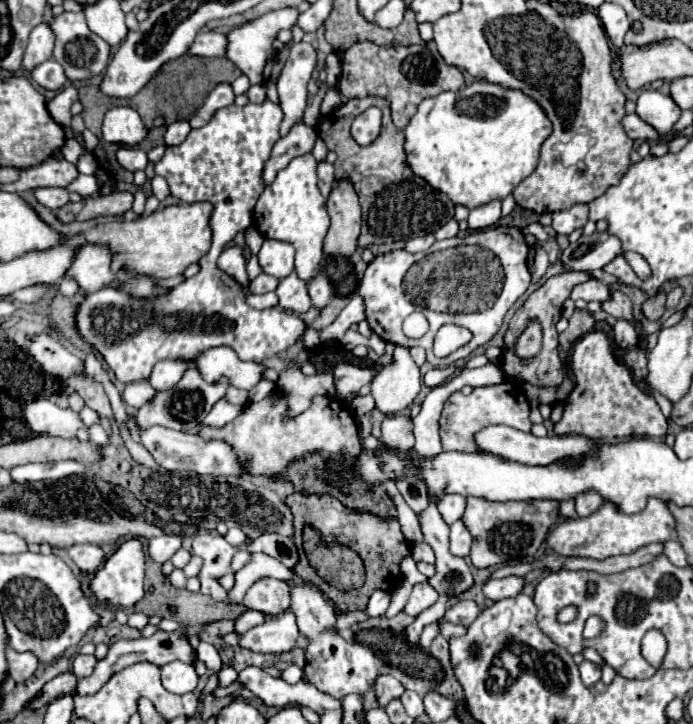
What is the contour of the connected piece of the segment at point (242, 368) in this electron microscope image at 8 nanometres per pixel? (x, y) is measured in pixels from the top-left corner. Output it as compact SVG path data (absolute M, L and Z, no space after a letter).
M216 346L212 350L204 350L188 364L198 366L206 382L218 382L220 376L226 376L230 386L242 390L252 390L262 380L262 374L266 370L262 362L240 360L230 346Z

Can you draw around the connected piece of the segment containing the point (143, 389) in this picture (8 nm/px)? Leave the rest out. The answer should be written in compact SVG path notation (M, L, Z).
M146 380L144 382L130 382L124 388L124 402L134 408L140 408L146 400L152 400L154 394L156 394L156 390Z

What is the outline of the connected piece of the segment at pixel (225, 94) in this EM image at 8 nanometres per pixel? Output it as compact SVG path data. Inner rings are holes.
M222 82L222 84L218 84L218 86L210 92L210 96L208 96L206 102L204 102L204 106L202 106L202 108L198 110L198 114L190 120L190 126L192 126L192 128L204 126L204 124L212 118L212 114L214 114L216 110L220 110L220 108L224 108L224 106L230 106L230 104L234 104L232 84Z

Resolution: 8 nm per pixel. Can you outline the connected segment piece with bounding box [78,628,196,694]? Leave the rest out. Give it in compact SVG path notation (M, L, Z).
M182 628L174 630L174 632L162 632L158 630L154 636L150 638L138 638L138 640L118 640L110 646L106 658L102 658L98 664L96 664L96 670L92 676L88 678L82 678L78 680L78 692L80 694L96 694L112 674L120 672L122 668L130 666L130 664L136 664L136 662L150 662L150 664L156 664L156 666L164 666L168 662L174 662L174 660L182 660L182 662L188 662L192 664L196 658L196 650L192 648L192 644L188 642L188 638L184 638L182 634Z

